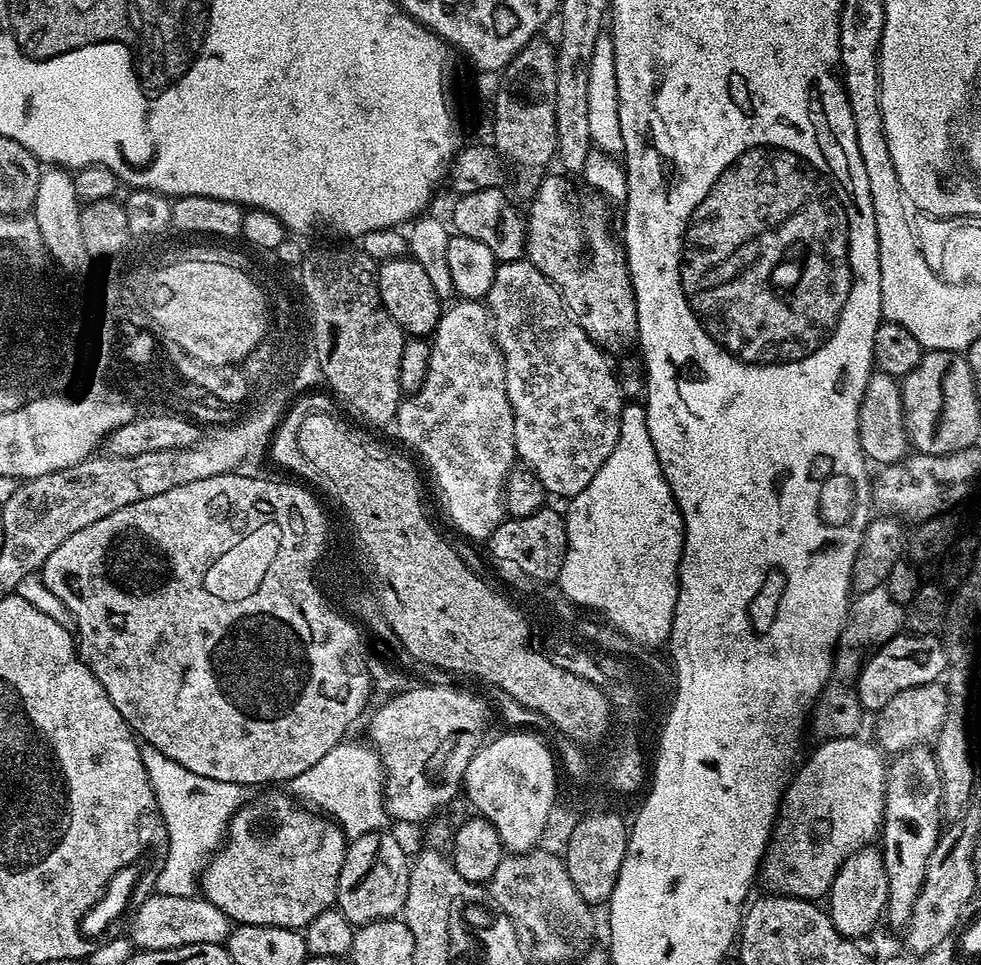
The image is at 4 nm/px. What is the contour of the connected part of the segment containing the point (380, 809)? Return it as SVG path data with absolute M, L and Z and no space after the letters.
M341 742L326 754L326 758L318 758L314 766L310 766L305 772L295 773L291 777L291 795L299 803L325 815L329 820L340 825L344 829L345 837L361 836L371 832L381 831L385 827L384 823L389 823L390 817L384 811L384 766L380 762L380 756L376 749L364 744L348 744Z

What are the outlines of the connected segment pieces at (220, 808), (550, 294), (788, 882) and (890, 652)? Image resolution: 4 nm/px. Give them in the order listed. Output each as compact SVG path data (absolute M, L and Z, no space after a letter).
M149 744L141 747L140 757L156 795L163 835L168 835L168 853L156 876L155 891L161 896L191 896L197 891L205 864L224 843L228 824L245 799L245 789L238 784L202 778L202 774L186 770L186 766L166 758Z
M526 258L519 260L505 260L497 263L494 282L490 282L490 290L486 297L486 307L492 322L492 335L496 337L496 344L500 347L500 357L504 360L504 377L506 378L506 394L510 398L510 406L514 414L514 442L516 443L516 455L532 473L542 482L545 493L556 496L571 498L577 496L586 486L590 486L590 478L598 474L602 462L610 458L610 450L614 450L614 442L618 442L618 426L620 415L626 401L620 396L620 386L617 380L617 373L613 365L608 365L605 349L595 344L580 328L579 322L568 313L564 299L560 292L545 276L537 270Z
M854 735L824 740L813 750L812 757L801 768L799 765L795 769L784 790L784 799L780 801L776 826L772 830L772 839L768 841L768 850L762 861L762 880L764 876L773 893L801 896L803 900L811 901L827 897L832 879L842 862L846 862L850 854L871 845L877 839L884 822L889 765L886 763L885 753L871 739L860 739L859 735Z
M901 634L880 645L865 659L854 687L860 699L861 709L879 710L882 706L886 706L890 698L894 698L894 694L902 694L902 690L910 690L910 686L935 684L947 671L948 650L943 639L934 638L931 634Z

